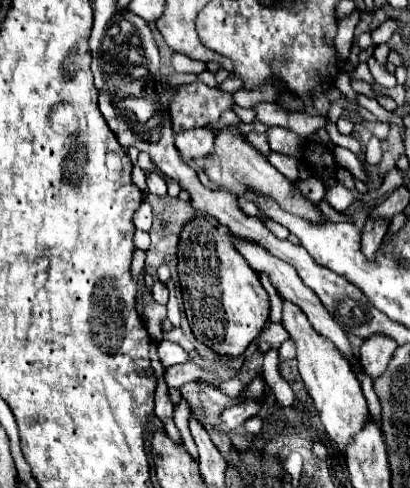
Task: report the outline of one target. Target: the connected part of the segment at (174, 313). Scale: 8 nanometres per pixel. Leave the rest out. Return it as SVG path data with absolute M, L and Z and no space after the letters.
M170 278L170 280L166 284L169 290L168 319L170 319L172 327L180 327L181 310L179 307L178 300L176 298L176 291L174 284L175 281L172 278Z

